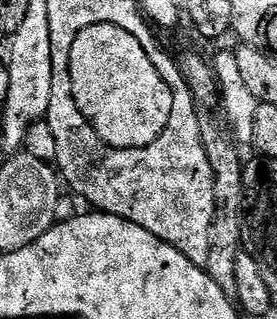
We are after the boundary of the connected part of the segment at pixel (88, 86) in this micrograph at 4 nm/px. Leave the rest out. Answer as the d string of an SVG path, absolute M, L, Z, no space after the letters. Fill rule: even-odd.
M99 24L79 32L70 58L73 96L99 138L113 147L145 147L164 131L173 98L139 38L117 25Z

